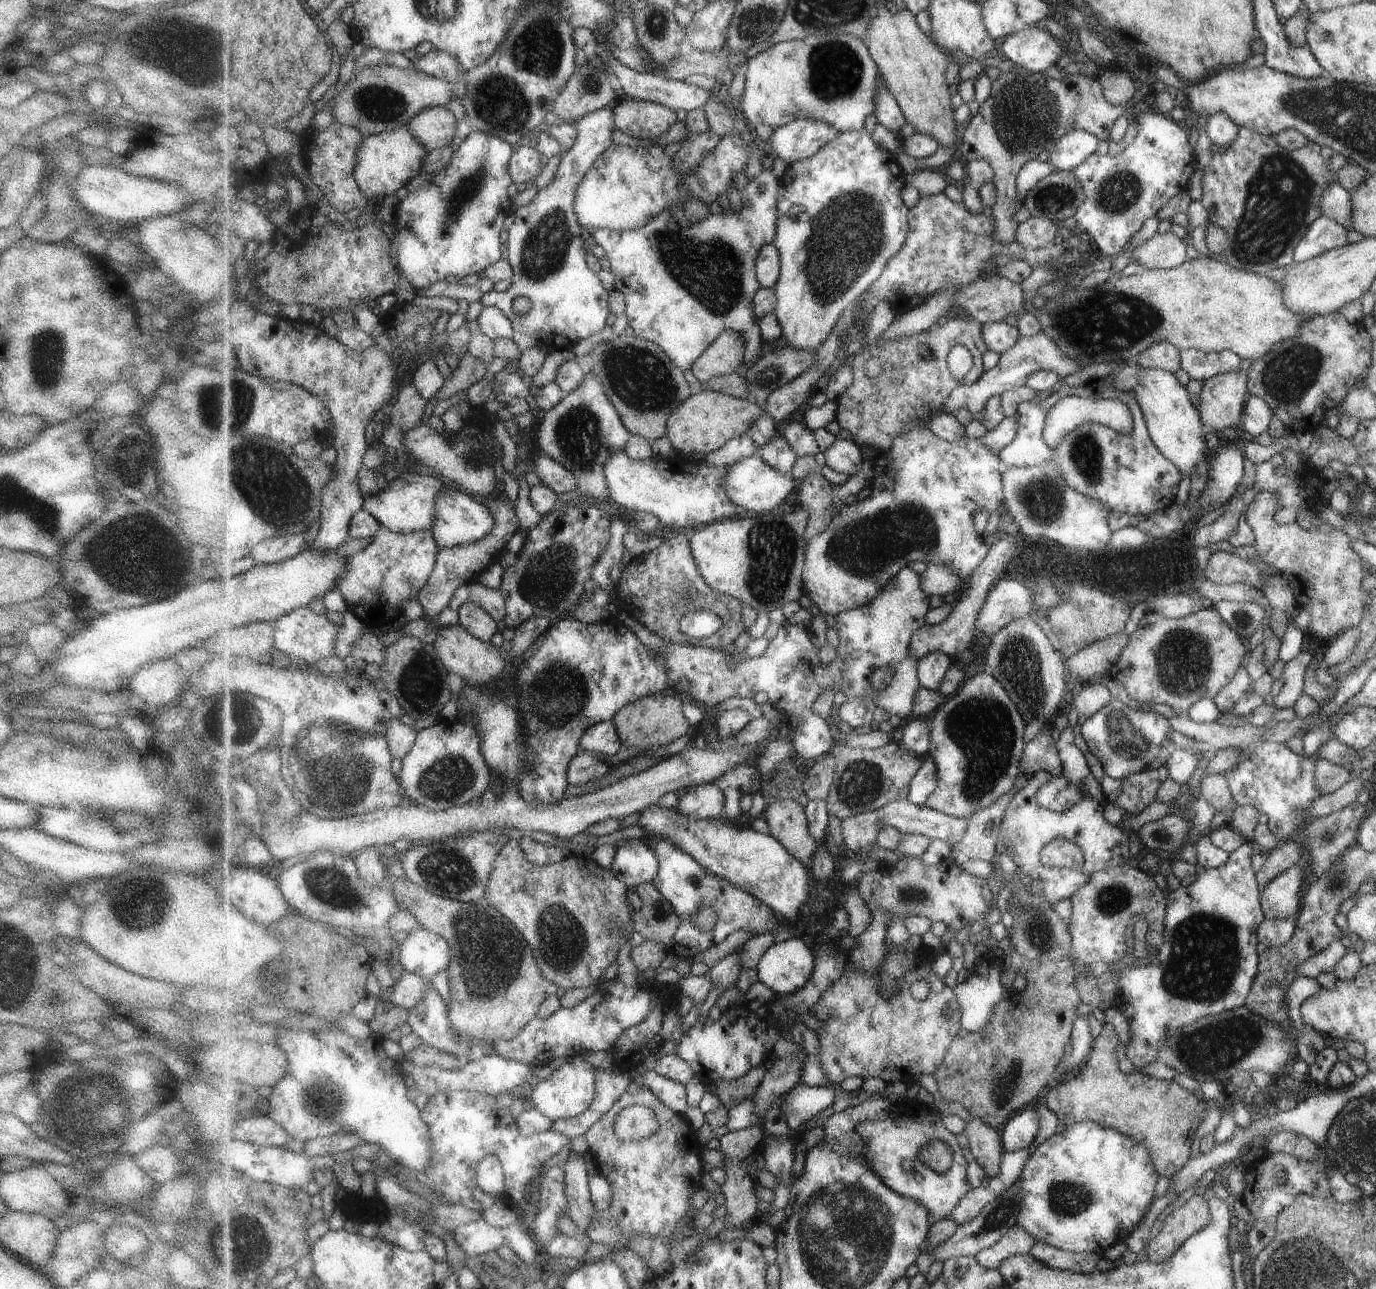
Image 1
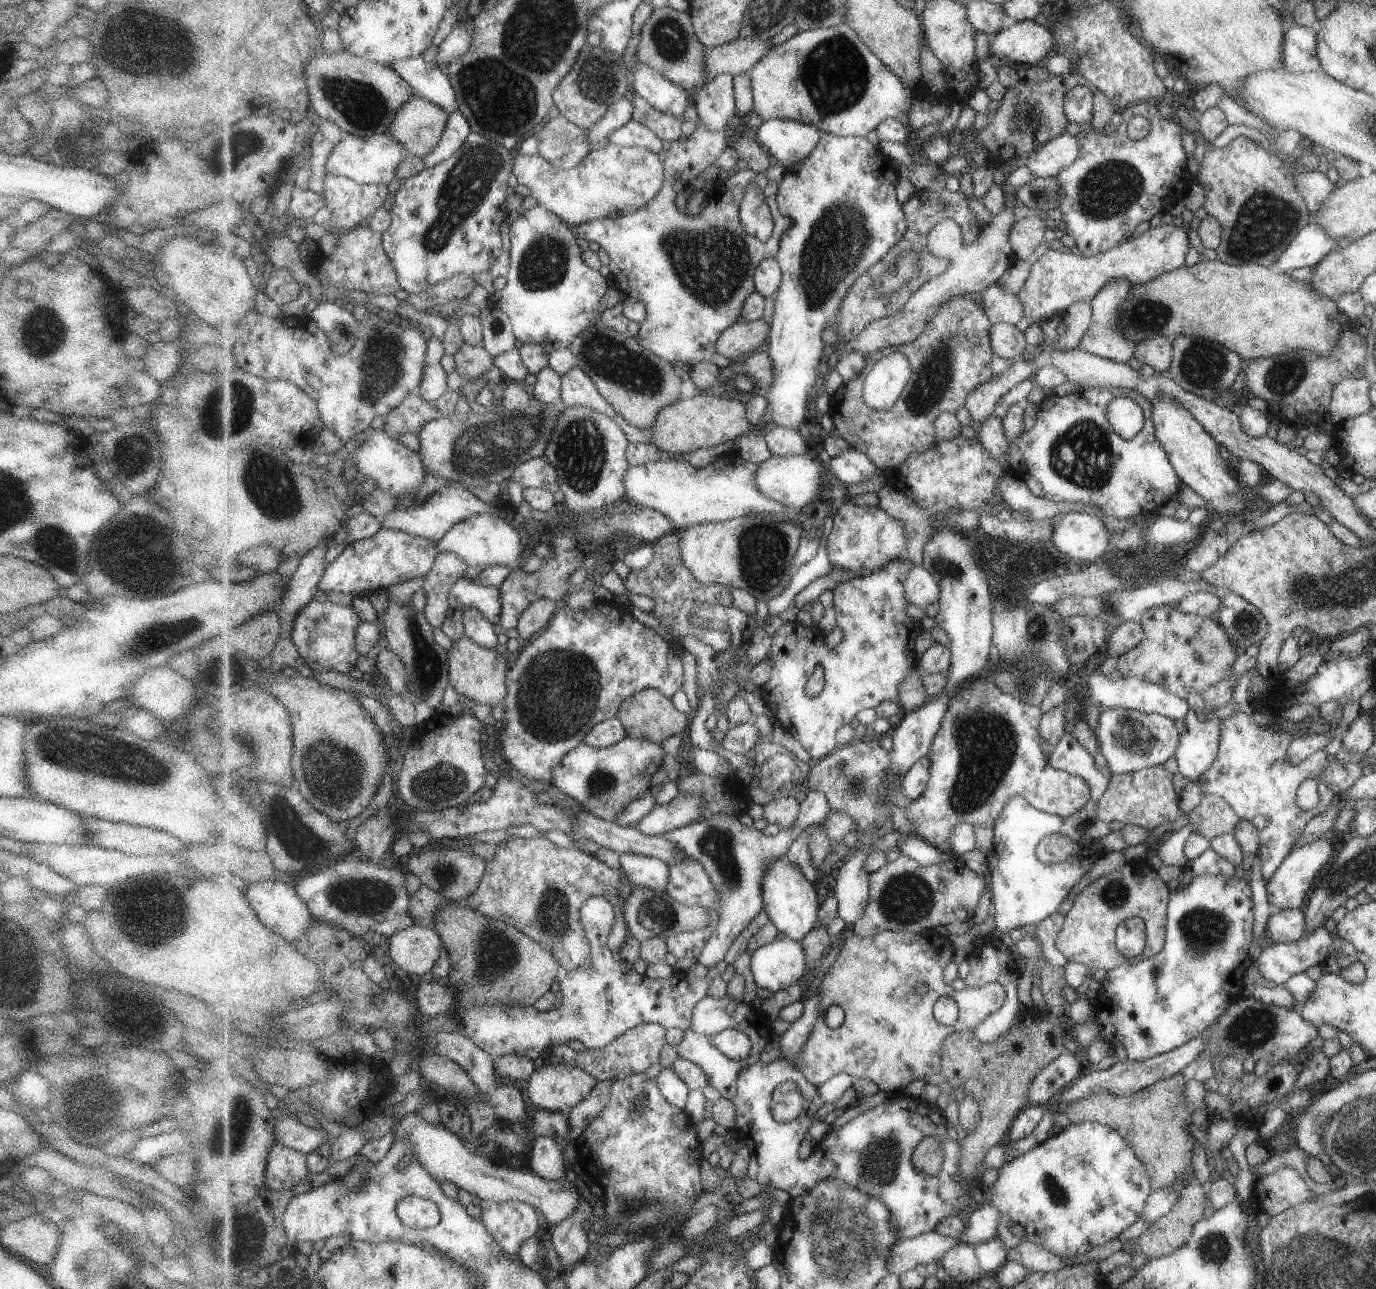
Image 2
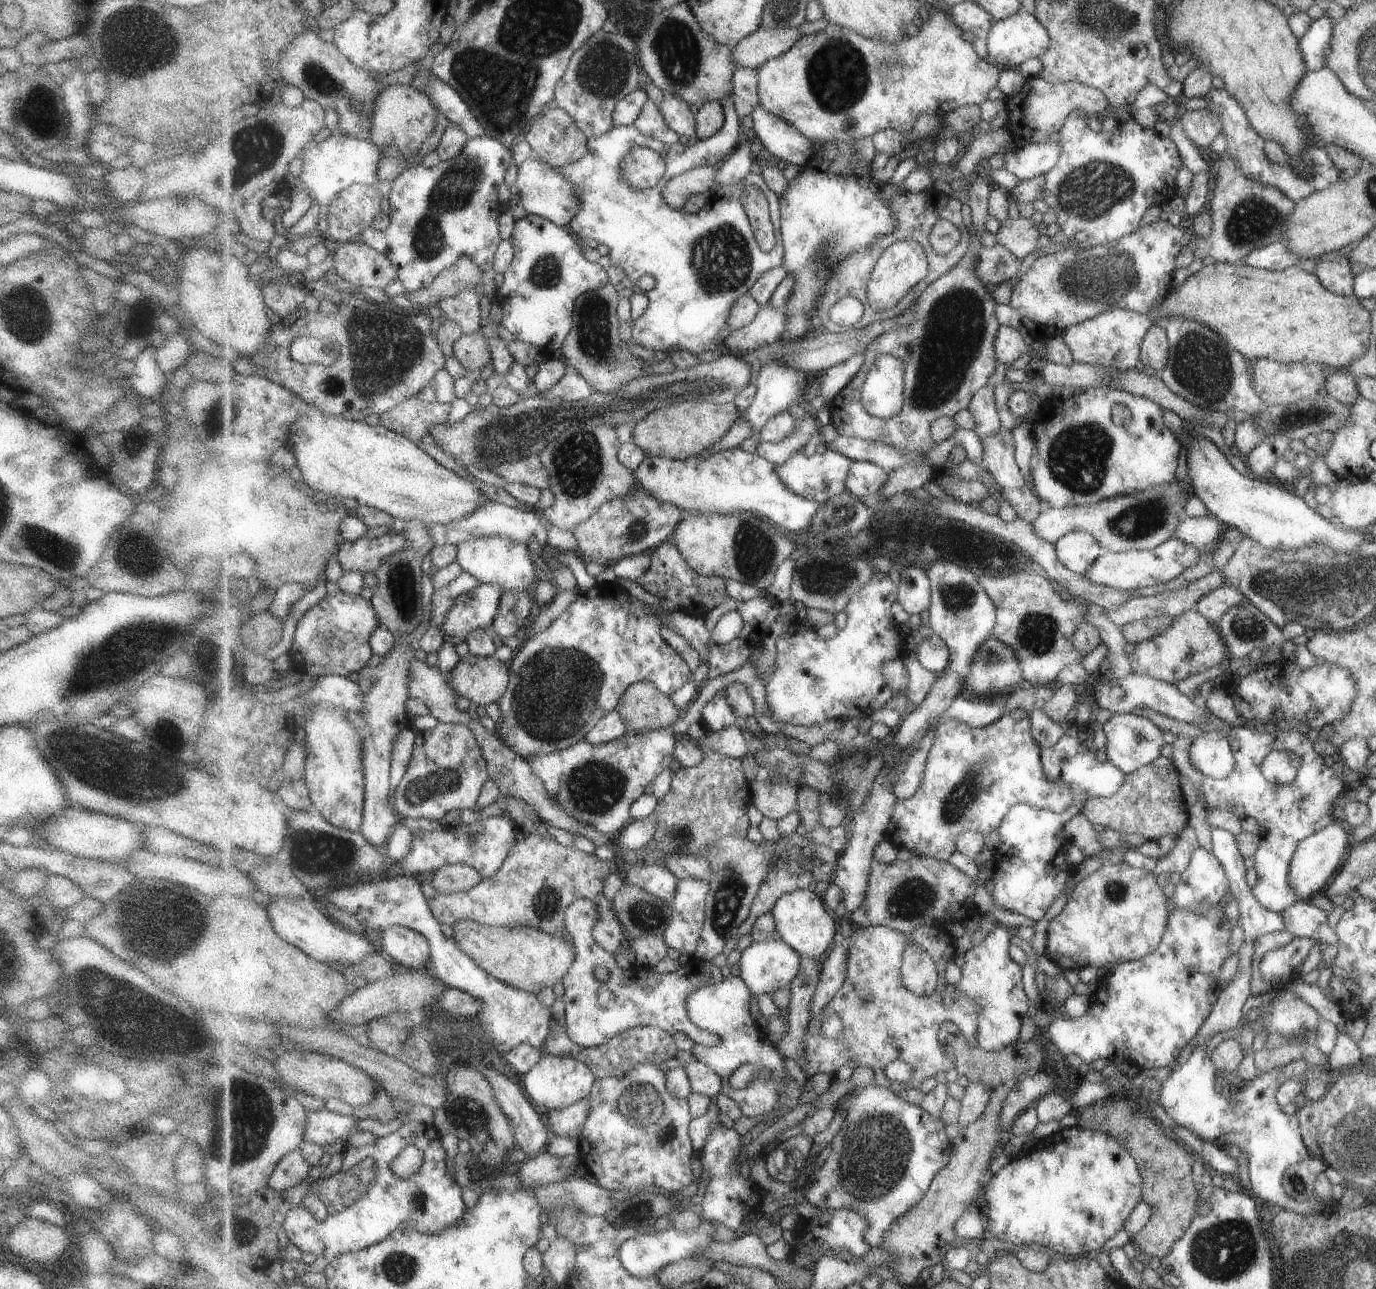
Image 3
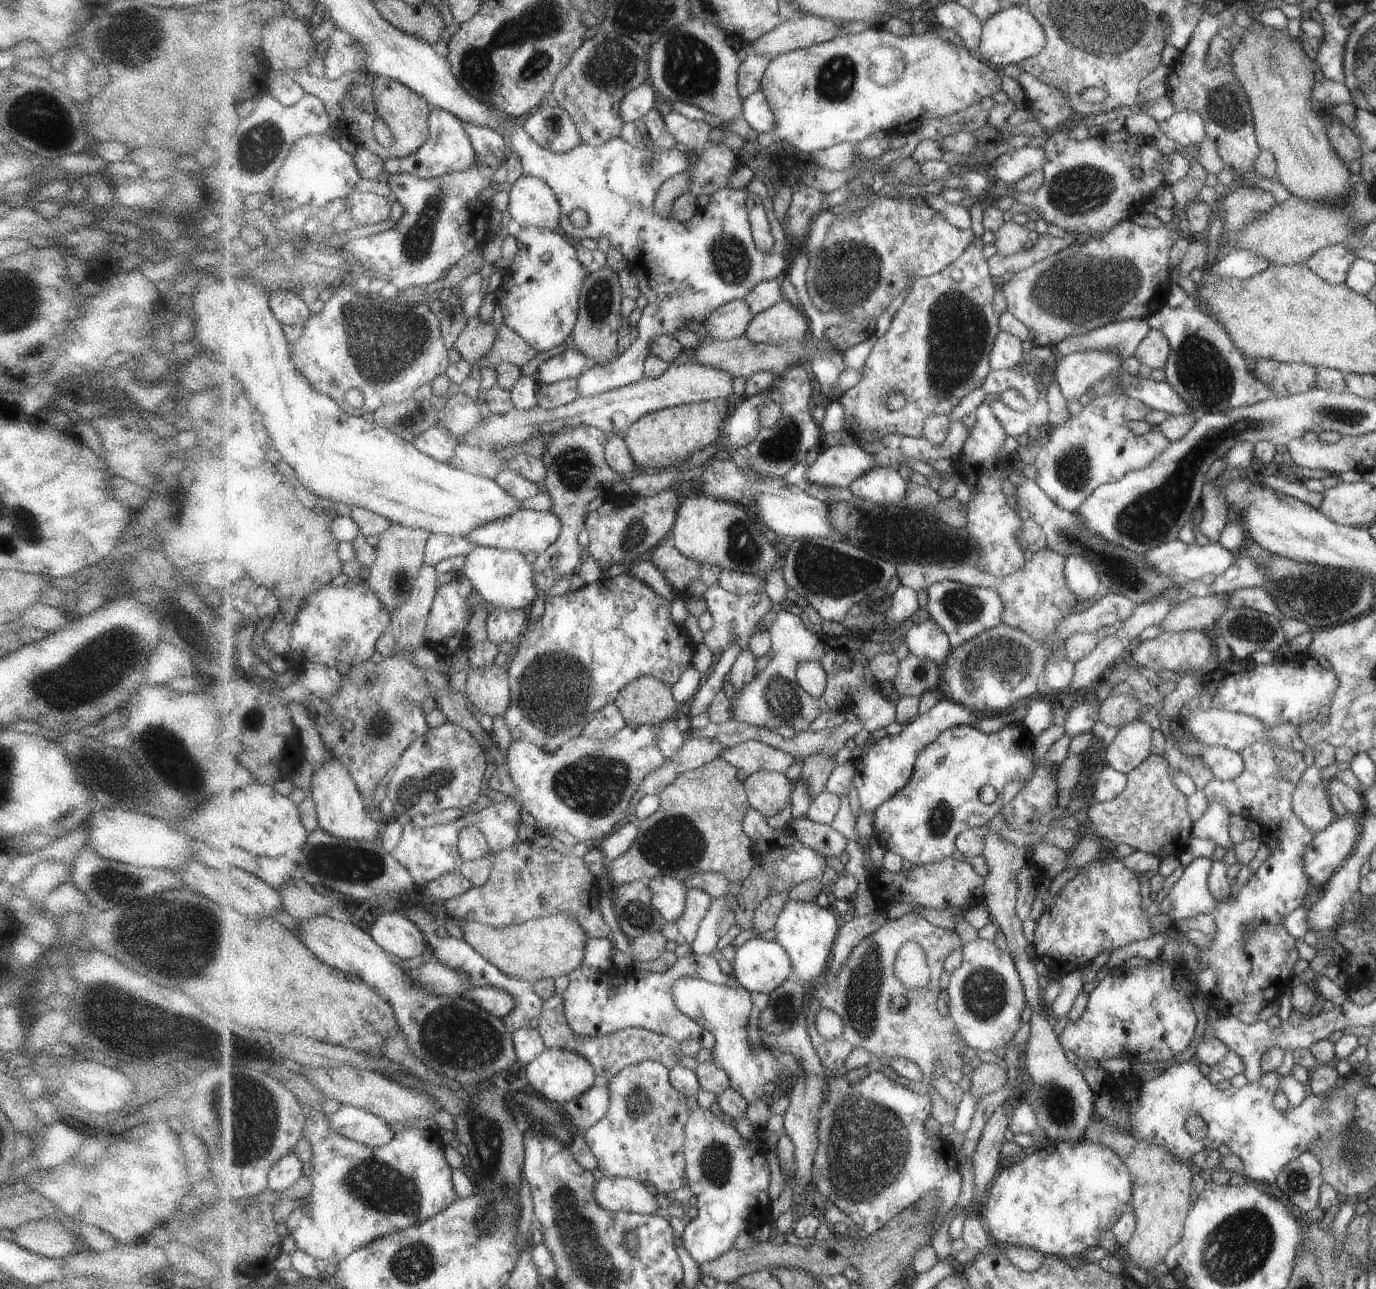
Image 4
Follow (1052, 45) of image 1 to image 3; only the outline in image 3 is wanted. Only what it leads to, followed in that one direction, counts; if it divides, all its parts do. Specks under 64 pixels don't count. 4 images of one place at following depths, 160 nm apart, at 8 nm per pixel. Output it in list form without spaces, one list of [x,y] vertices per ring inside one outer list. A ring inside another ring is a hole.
[[[1025,10],[1009,18],[997,21],[988,34],[987,44],[989,58],[1003,67],[1017,68],[1021,62],[1029,58],[1041,57],[1050,48],[1051,37],[1047,27],[1034,15]]]

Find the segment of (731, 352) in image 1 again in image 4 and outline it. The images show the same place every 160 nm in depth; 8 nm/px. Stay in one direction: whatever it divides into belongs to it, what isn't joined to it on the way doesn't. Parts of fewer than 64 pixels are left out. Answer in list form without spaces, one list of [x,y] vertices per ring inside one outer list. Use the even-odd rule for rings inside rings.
[[[781,300],[770,309],[756,314],[744,335],[756,343],[799,340],[809,335],[809,324],[801,308],[789,300]]]

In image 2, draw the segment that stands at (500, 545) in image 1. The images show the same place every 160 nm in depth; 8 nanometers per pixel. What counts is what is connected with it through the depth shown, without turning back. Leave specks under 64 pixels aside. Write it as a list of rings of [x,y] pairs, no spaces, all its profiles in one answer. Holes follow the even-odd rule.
[[[440,552],[422,586],[427,595],[424,614],[433,629],[441,629],[447,618],[451,588],[470,574],[470,568],[463,558],[455,556],[453,552]]]

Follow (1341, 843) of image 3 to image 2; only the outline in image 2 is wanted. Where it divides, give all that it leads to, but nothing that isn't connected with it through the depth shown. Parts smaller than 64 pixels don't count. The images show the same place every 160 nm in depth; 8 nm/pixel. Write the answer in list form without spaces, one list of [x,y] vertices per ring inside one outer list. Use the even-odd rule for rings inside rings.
[[[1326,833],[1315,838],[1313,842],[1307,842],[1307,844],[1301,844],[1299,848],[1293,848],[1283,858],[1277,870],[1271,874],[1271,878],[1265,884],[1267,900],[1275,906],[1275,911],[1281,908],[1299,909],[1299,906],[1302,906],[1305,896],[1308,896],[1309,890],[1311,890],[1315,875],[1328,860],[1333,858],[1333,855],[1331,856],[1333,843],[1333,836]]]

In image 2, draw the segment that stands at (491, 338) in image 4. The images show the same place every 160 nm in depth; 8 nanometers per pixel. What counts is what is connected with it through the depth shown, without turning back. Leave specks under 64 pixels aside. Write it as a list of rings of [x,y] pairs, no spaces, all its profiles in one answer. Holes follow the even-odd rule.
[[[463,344],[461,350],[453,355],[456,363],[456,372],[458,375],[469,378],[478,378],[487,374],[493,368],[494,358],[489,355],[484,346],[472,346],[471,344]]]

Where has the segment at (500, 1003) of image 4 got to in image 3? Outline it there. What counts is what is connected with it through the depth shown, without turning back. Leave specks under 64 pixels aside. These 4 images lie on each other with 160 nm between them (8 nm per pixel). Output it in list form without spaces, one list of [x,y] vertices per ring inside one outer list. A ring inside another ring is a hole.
[[[447,987],[436,1005],[453,1017],[464,1016],[466,1019],[477,1017],[482,1009],[482,1002],[477,997],[456,987]]]

